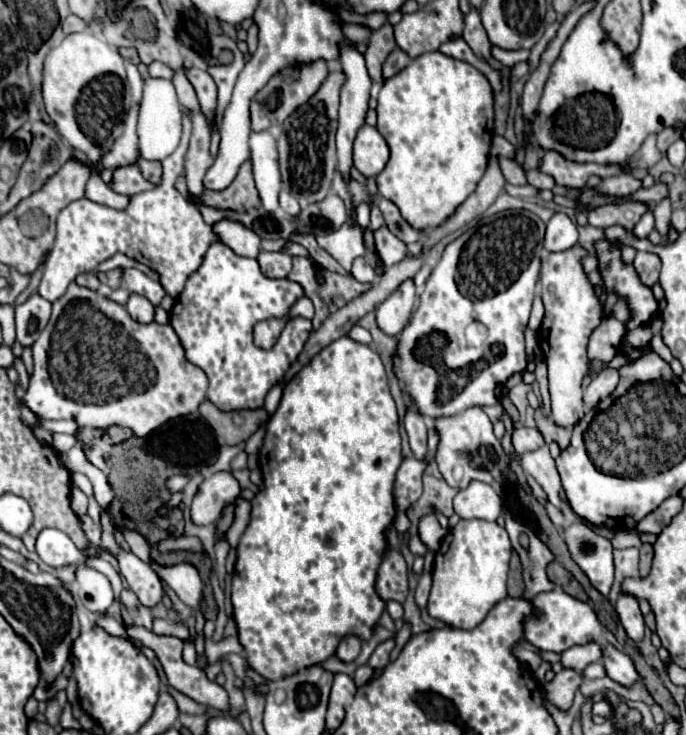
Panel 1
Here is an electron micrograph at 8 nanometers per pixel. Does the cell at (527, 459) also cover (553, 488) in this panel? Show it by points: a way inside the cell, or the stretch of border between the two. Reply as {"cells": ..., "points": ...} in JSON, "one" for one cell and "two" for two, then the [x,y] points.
{"cells":"one","points":[[540,475]]}

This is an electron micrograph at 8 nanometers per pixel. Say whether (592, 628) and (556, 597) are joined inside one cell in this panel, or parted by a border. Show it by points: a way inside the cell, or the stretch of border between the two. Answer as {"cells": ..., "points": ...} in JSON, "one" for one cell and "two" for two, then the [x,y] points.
{"cells":"one","points":[[574,613]]}

